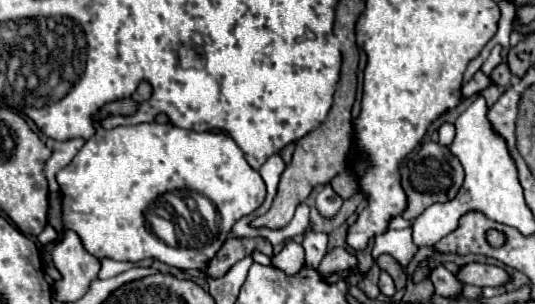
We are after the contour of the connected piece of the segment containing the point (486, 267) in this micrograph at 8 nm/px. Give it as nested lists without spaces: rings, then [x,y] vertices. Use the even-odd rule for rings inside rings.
[[[470,262],[466,266],[462,266],[456,272],[458,280],[464,284],[474,284],[474,286],[500,286],[508,280],[508,274],[498,268],[498,266],[490,266],[490,264],[480,264],[480,262]]]

